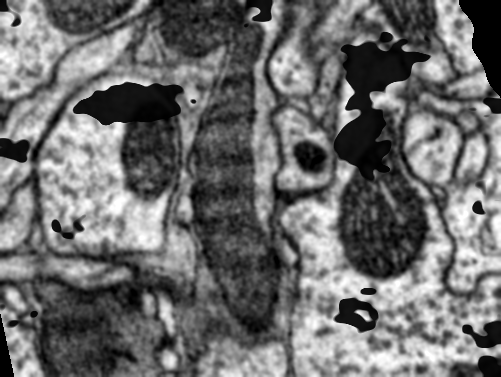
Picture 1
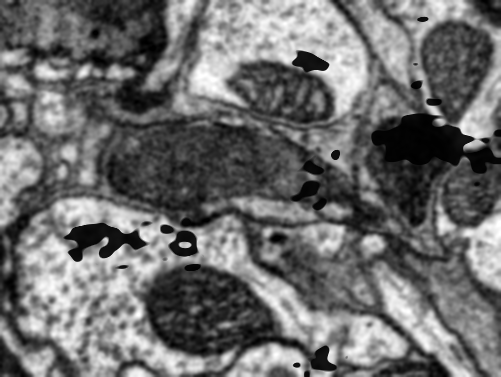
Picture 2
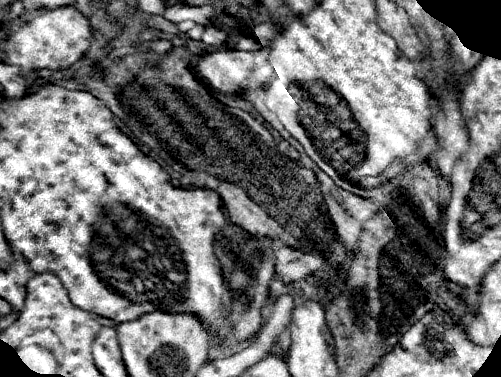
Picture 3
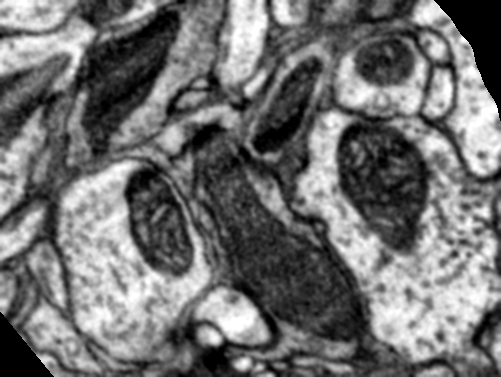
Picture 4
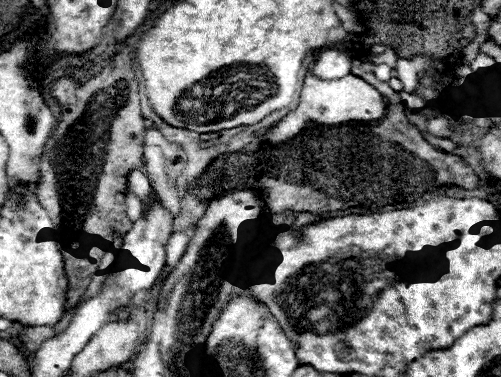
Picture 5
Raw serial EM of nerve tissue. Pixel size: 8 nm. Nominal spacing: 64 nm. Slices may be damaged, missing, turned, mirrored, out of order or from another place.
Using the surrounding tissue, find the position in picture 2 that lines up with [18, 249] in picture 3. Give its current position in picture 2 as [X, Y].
[93, 363]

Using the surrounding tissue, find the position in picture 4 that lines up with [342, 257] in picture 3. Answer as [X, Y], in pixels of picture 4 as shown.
[187, 106]

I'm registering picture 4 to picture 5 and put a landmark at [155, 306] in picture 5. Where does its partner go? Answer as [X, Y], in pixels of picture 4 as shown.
[281, 41]

